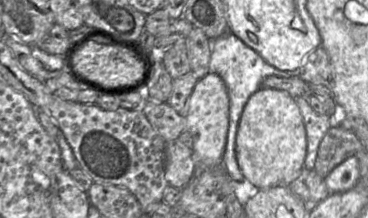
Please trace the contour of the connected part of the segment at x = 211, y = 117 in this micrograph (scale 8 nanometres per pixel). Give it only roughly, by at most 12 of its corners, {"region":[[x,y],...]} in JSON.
{"region":[[200,78],[186,105],[193,159],[221,167],[229,125],[222,78]]}

